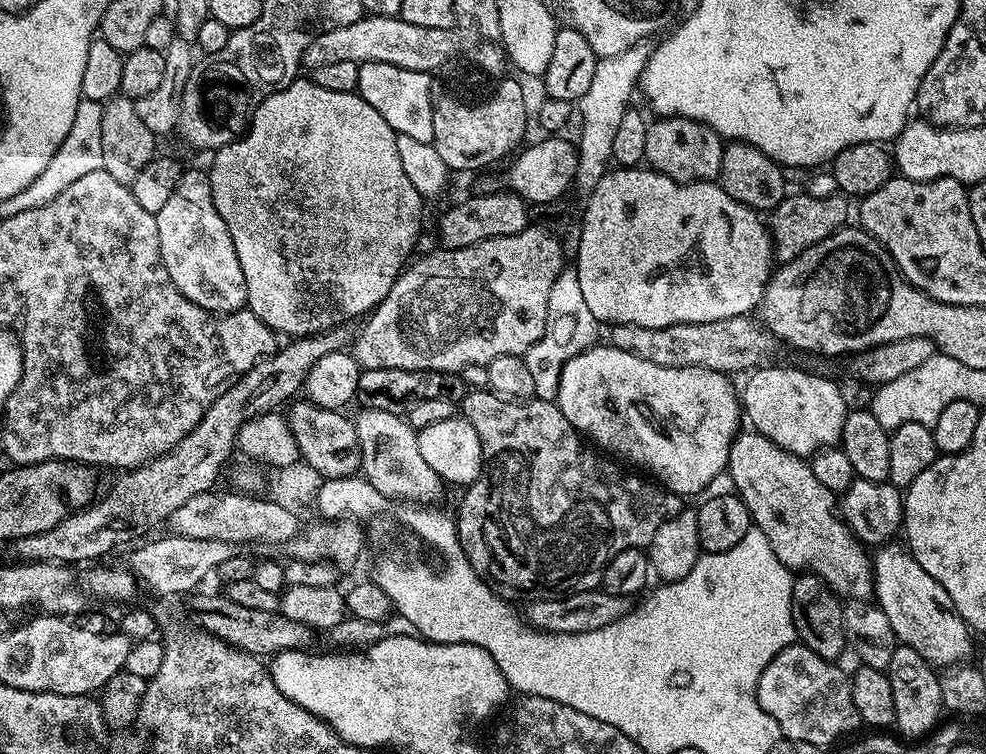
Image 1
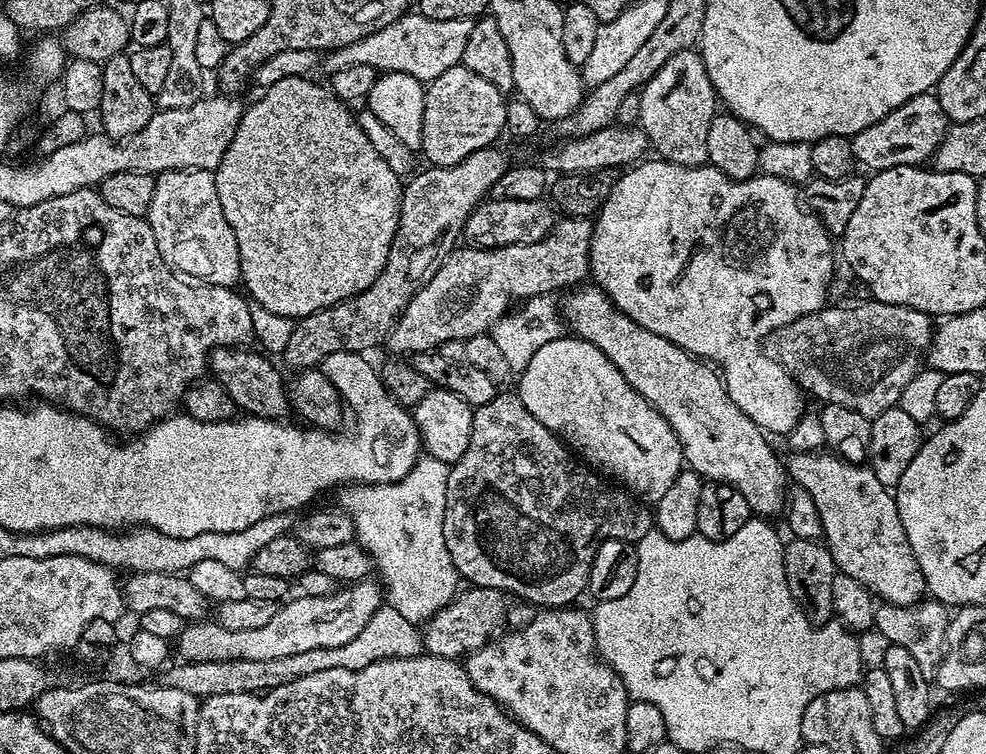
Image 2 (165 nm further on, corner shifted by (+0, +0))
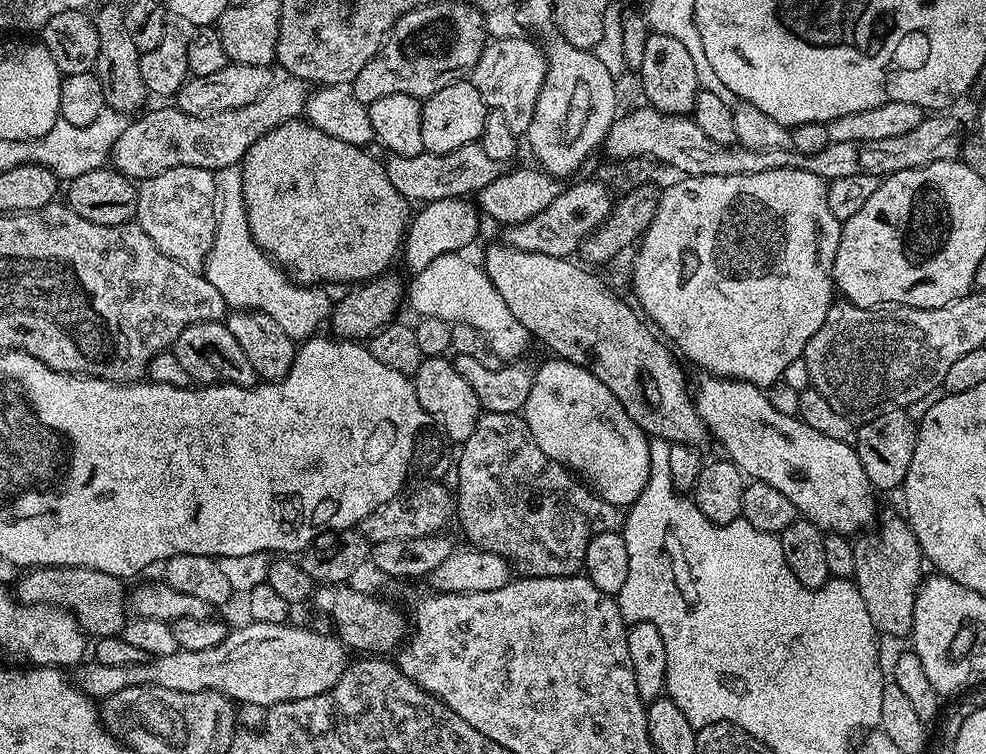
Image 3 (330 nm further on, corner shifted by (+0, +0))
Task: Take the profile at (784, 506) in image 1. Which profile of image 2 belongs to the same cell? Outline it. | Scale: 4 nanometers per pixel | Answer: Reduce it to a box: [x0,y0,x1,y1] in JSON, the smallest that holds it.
[567,286,790,518]

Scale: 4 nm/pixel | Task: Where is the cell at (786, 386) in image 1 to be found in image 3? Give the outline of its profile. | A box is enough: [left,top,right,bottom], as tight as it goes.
[632,168,842,389]

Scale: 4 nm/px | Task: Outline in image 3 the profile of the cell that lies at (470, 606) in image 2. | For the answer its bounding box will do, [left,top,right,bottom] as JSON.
[314,584,410,654]

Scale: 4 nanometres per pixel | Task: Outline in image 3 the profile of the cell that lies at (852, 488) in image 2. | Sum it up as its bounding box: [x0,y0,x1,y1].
[694,374,877,538]

